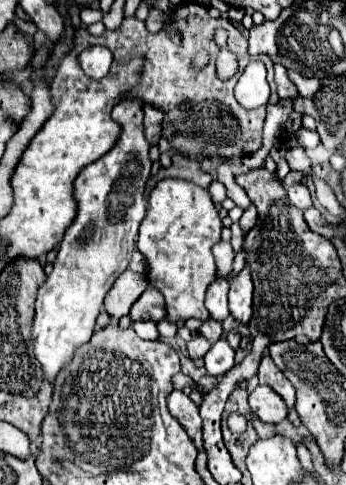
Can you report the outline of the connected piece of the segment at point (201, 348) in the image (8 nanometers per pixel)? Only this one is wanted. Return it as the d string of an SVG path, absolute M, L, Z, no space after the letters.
M201 335L193 337L191 341L187 341L187 351L189 351L189 357L191 357L191 359L203 357L203 355L209 351L209 347L211 347L211 343L209 343L205 337L201 337Z

